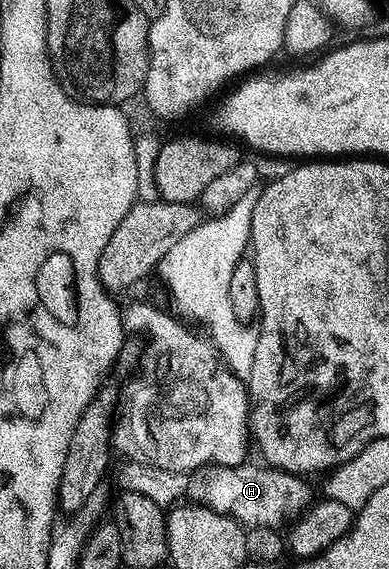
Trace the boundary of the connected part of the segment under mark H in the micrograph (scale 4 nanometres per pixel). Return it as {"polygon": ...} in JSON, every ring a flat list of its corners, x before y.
{"polygon":[[266,464,251,466,204,466,191,483,192,503,208,506,236,518,244,528,260,526,282,531,307,513,313,505,311,486,306,477,276,470]]}

